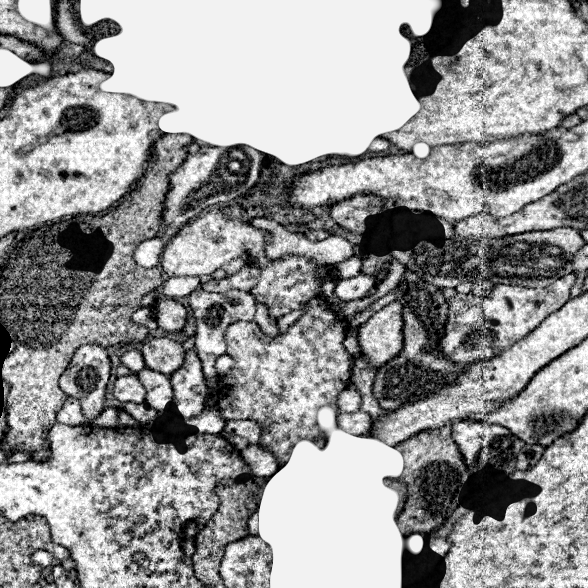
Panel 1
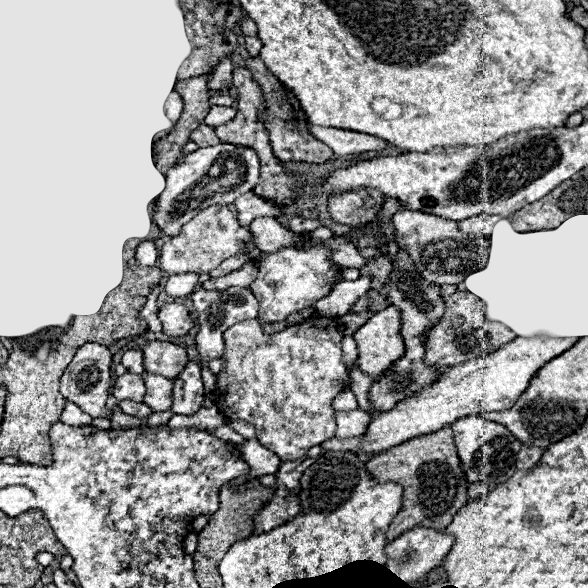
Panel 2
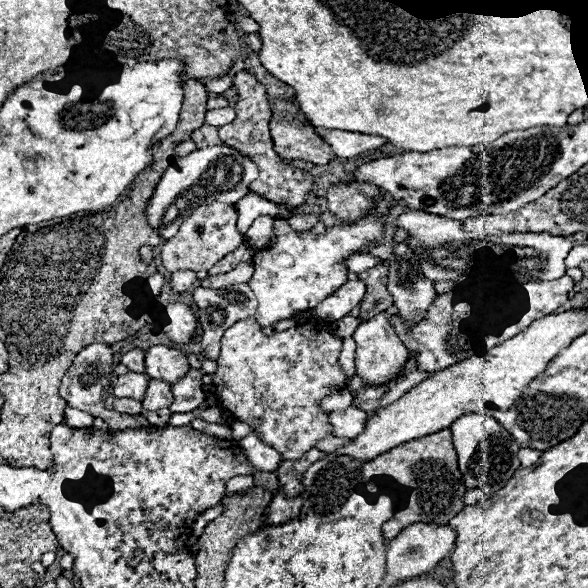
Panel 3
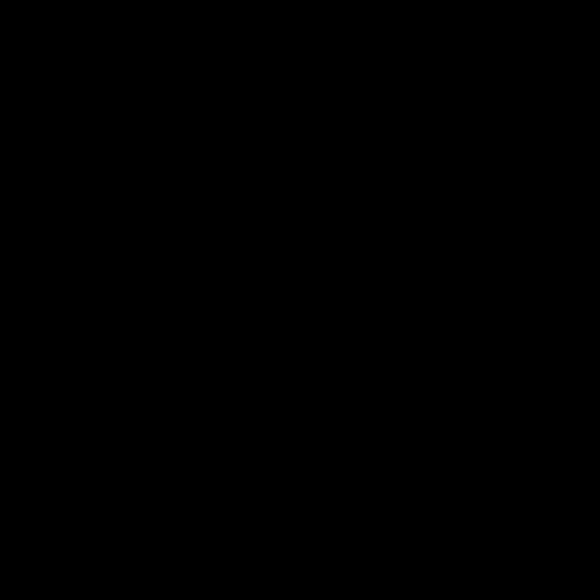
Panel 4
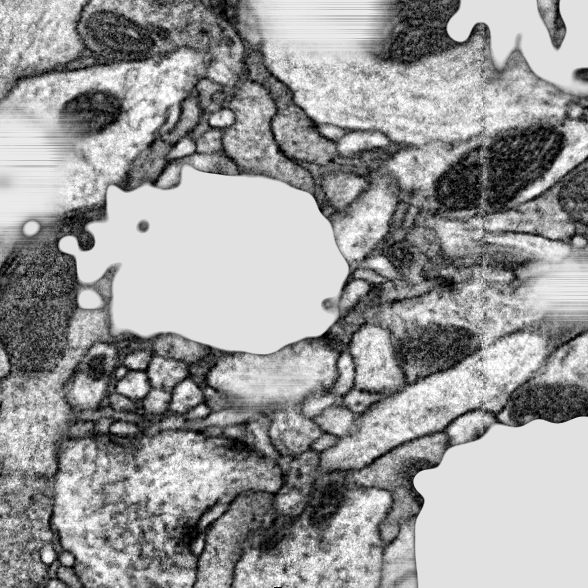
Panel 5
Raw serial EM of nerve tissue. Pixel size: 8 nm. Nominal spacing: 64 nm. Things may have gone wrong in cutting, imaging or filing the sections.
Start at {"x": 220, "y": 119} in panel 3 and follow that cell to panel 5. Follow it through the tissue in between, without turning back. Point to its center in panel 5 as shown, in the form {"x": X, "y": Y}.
{"x": 225, "y": 119}

